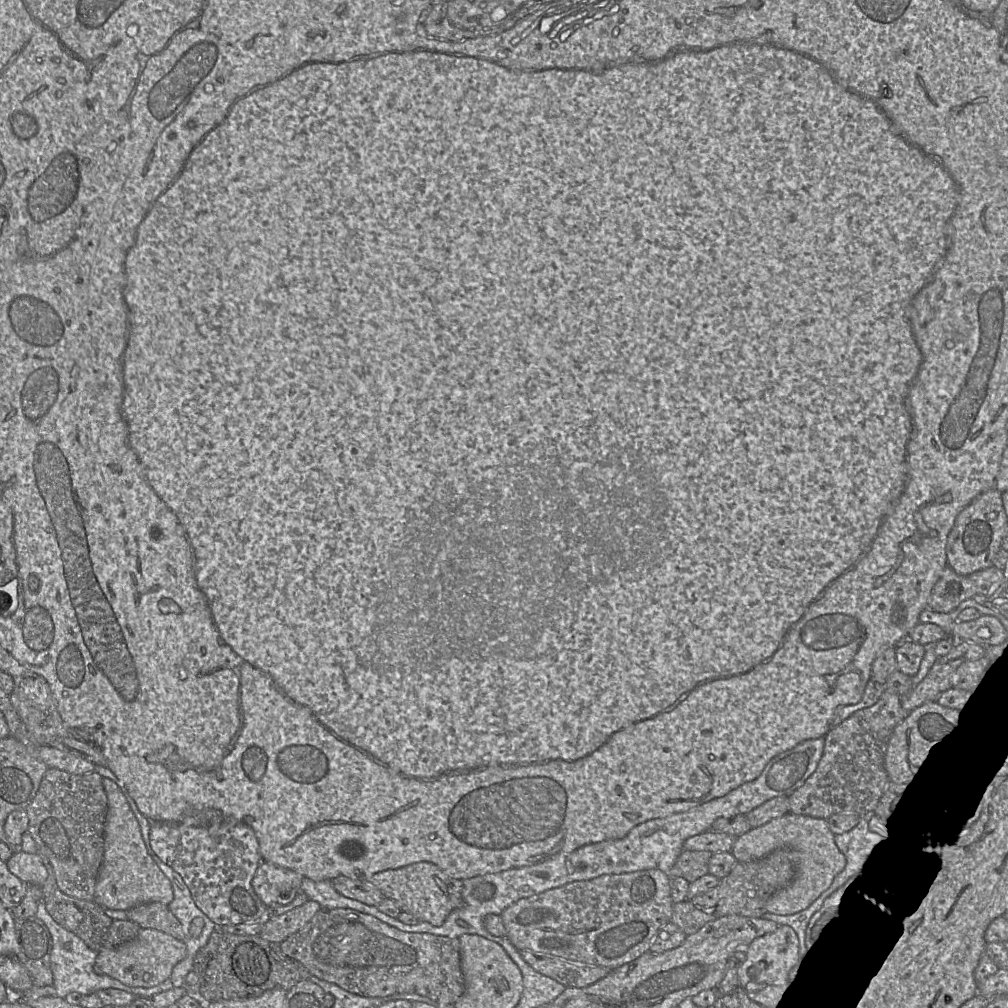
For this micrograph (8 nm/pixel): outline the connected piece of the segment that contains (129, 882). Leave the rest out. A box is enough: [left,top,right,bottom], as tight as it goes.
[93,777,174,911]

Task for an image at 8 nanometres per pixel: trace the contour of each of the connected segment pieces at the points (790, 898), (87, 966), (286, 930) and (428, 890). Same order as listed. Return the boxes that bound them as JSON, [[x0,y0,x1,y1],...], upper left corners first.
[[731,812,847,915],[7,901,173,1002],[259,900,321,944],[369,862,463,926]]

